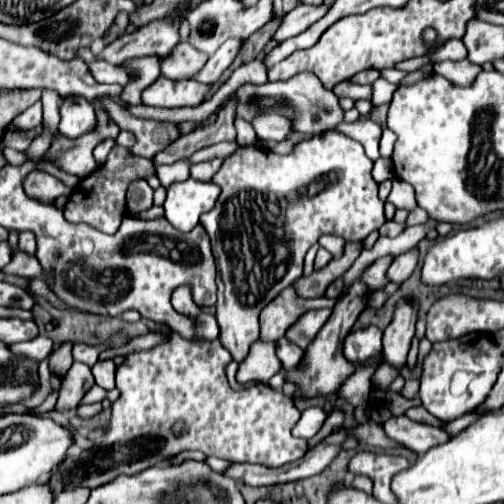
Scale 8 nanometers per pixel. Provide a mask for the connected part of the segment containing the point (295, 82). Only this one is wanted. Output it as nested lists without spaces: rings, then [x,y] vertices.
[[[300,73],[292,79],[276,81],[276,83],[268,81],[264,85],[244,83],[230,97],[234,97],[236,101],[236,117],[242,117],[248,123],[258,115],[278,113],[278,115],[294,119],[294,129],[304,131],[304,133],[322,133],[338,125],[344,115],[338,105],[338,97],[332,91],[324,89],[318,77],[314,77],[314,73]]]

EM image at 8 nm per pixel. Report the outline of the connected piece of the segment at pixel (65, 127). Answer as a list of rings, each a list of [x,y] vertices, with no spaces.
[[[66,97],[60,105],[60,131],[76,139],[96,127],[96,115],[90,101],[84,97]]]

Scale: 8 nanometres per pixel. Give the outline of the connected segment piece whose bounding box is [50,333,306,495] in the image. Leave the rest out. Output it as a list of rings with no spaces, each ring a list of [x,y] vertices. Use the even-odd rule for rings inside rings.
[[[172,333],[160,347],[128,355],[116,371],[120,399],[112,405],[106,443],[76,457],[66,457],[50,479],[54,493],[76,487],[94,489],[118,475],[142,473],[142,469],[188,449],[264,467],[298,461],[306,453],[306,439],[296,439],[290,433],[300,417],[294,401],[266,385],[234,391],[224,373],[230,361],[232,357],[220,341],[196,343],[182,339],[178,333]]]

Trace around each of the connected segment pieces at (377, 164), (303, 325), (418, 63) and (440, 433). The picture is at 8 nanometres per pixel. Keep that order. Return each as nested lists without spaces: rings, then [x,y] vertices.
[[[380,157],[374,162],[372,177],[380,184],[385,180],[392,179],[395,176],[393,164],[390,158]]]
[[[318,309],[318,311],[308,311],[294,327],[288,329],[286,337],[296,343],[298,347],[306,349],[306,345],[310,345],[310,341],[316,337],[316,333],[322,329],[322,325],[328,321],[330,317],[330,309]]]
[[[418,57],[418,59],[408,59],[408,61],[402,61],[396,65],[396,69],[402,69],[402,71],[418,71],[422,69],[424,65],[430,65],[432,61],[428,57]]]
[[[406,415],[390,417],[384,423],[384,431],[386,431],[388,437],[406,445],[408,449],[416,451],[418,455],[426,453],[426,449],[432,449],[432,447],[438,447],[438,445],[450,441],[450,437],[452,437],[444,429],[424,425],[424,423],[414,423]]]

